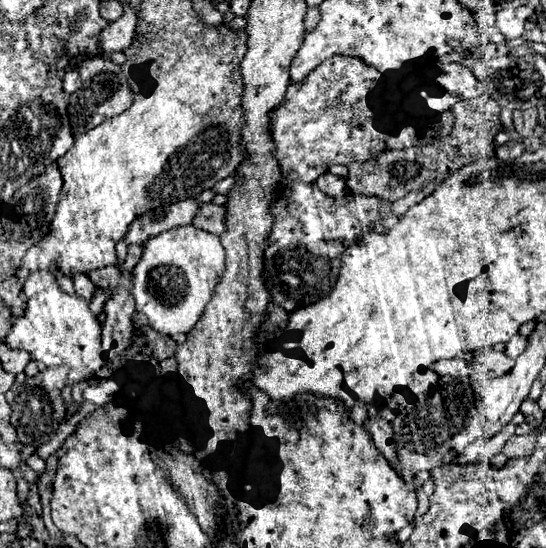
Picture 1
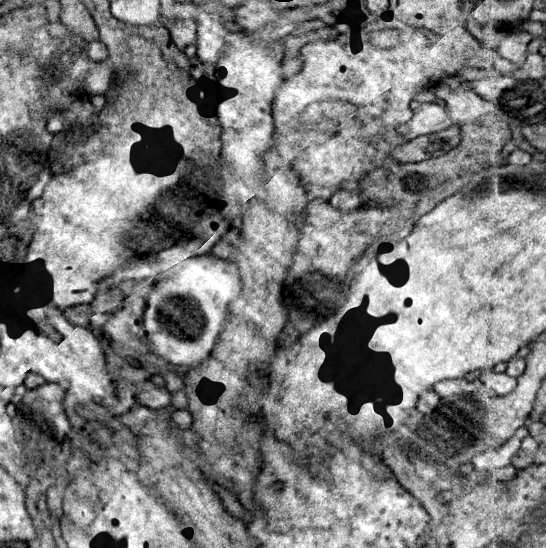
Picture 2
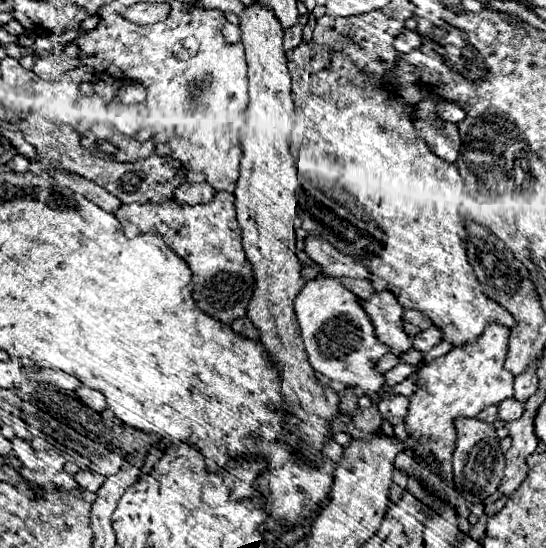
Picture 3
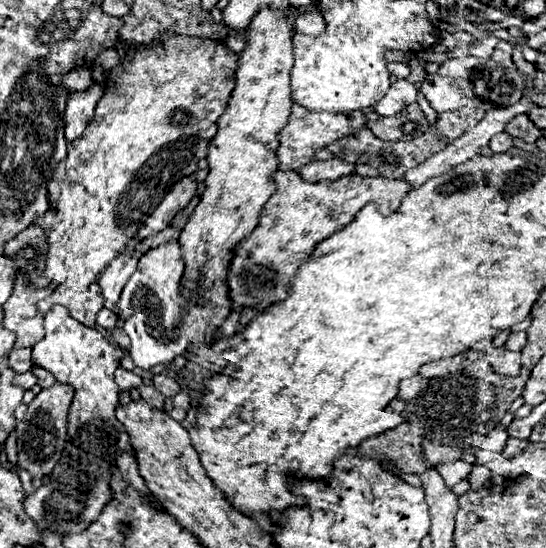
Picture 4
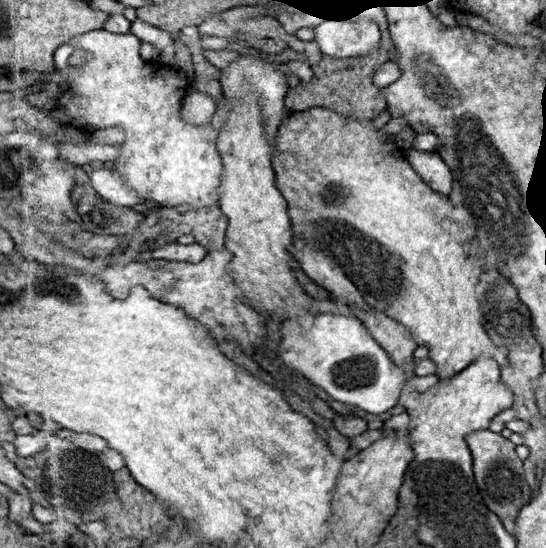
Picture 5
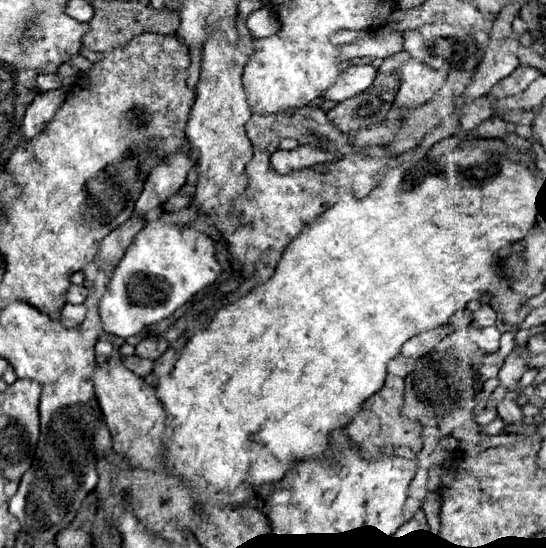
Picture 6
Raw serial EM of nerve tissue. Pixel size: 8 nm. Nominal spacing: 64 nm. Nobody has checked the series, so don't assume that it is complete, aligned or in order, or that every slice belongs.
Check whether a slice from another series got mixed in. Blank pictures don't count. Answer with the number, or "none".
none

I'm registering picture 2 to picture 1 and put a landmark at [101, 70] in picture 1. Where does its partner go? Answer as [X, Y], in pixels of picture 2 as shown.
[82, 111]

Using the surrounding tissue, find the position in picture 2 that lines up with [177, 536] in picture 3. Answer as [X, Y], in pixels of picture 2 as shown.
[358, 545]

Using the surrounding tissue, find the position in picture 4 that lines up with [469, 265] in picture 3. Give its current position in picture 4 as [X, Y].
[52, 250]

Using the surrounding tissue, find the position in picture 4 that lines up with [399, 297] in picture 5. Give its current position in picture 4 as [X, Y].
[115, 233]

